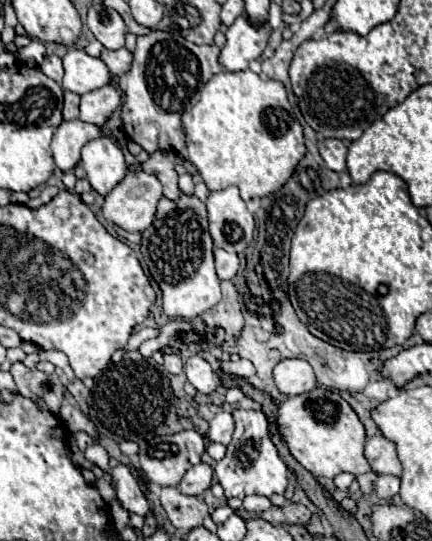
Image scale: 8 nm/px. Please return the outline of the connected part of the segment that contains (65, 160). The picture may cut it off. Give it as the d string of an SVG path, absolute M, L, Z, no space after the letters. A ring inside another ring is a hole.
M79 119L75 121L63 121L51 141L51 151L55 165L61 171L71 171L79 159L81 159L81 147L101 135L99 127L91 123L83 123Z

